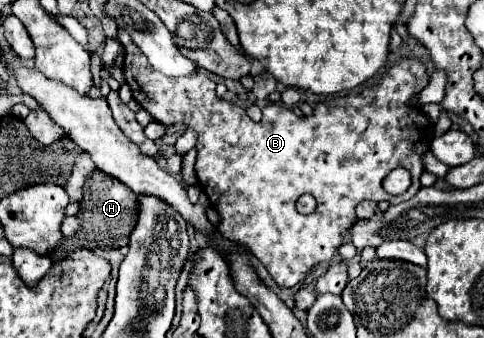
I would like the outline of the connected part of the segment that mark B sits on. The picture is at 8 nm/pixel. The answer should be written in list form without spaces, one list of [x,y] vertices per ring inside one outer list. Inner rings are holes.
[[[117,29],[117,37],[121,39],[125,49],[123,73],[127,85],[131,87],[133,99],[153,117],[153,121],[165,125],[167,135],[185,129],[193,129],[197,133],[195,173],[199,187],[211,199],[211,205],[221,217],[217,225],[219,233],[225,239],[247,245],[249,251],[267,267],[277,285],[293,287],[301,283],[317,263],[329,261],[333,257],[333,253],[341,247],[345,235],[349,233],[351,223],[355,223],[357,219],[357,203],[371,199],[377,203],[389,201],[391,205],[395,205],[409,201],[421,189],[421,155],[429,151],[433,139],[433,123],[427,115],[409,107],[409,99],[429,83],[427,69],[417,59],[401,59],[383,75],[383,81],[363,89],[361,93],[349,93],[331,101],[321,101],[311,117],[297,117],[289,107],[271,103],[263,107],[263,119],[255,123],[249,119],[243,107],[219,99],[215,95],[215,81],[207,75],[201,73],[195,77],[179,79],[167,77],[149,65],[127,31]],[[395,167],[405,167],[411,173],[411,187],[397,197],[389,195],[383,189],[383,179]],[[303,193],[311,193],[317,199],[317,209],[311,215],[301,215],[295,209],[295,201]]]

